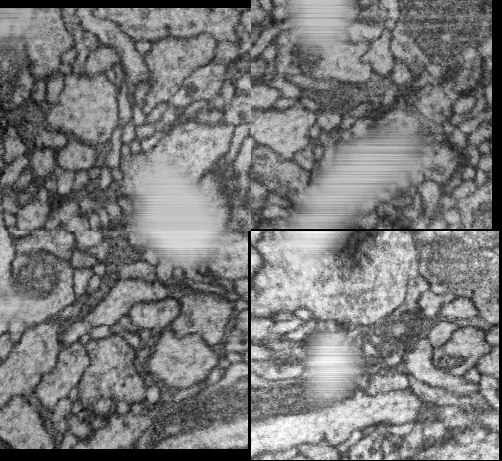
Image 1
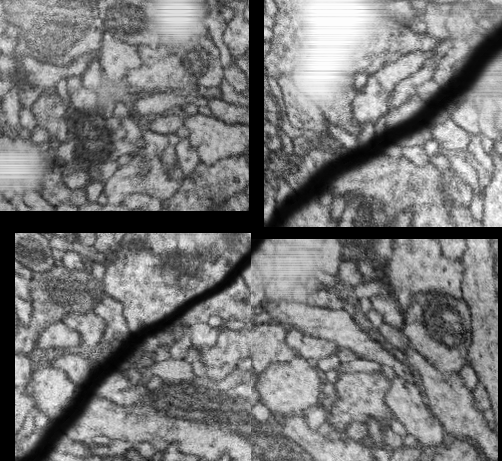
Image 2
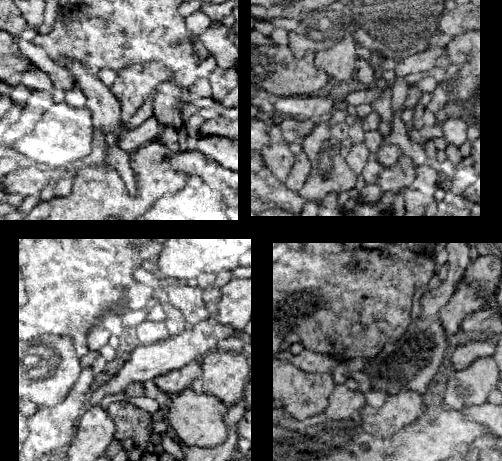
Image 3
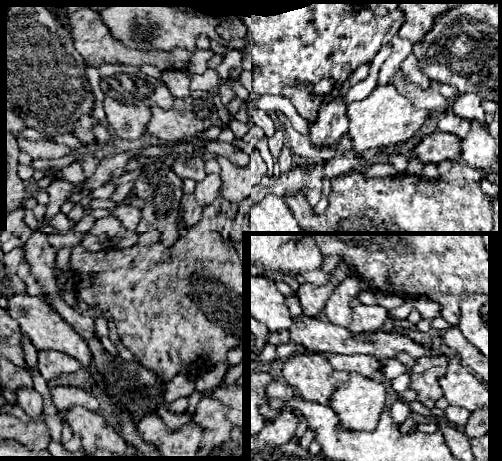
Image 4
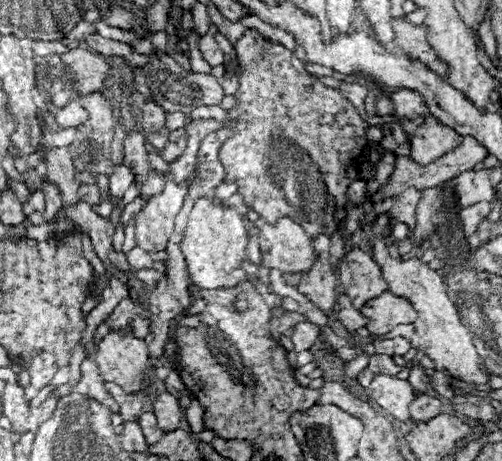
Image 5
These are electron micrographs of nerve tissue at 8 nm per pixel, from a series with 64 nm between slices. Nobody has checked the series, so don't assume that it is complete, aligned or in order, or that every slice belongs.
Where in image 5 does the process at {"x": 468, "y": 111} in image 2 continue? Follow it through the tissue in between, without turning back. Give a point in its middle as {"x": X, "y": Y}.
{"x": 131, "y": 436}

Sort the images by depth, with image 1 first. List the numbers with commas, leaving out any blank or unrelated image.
1, 2, 3, 4, 5

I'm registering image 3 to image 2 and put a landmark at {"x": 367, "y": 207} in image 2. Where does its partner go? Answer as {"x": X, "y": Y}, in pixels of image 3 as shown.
{"x": 106, "y": 270}

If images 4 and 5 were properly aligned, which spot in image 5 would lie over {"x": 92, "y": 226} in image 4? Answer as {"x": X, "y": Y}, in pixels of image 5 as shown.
{"x": 205, "y": 36}

